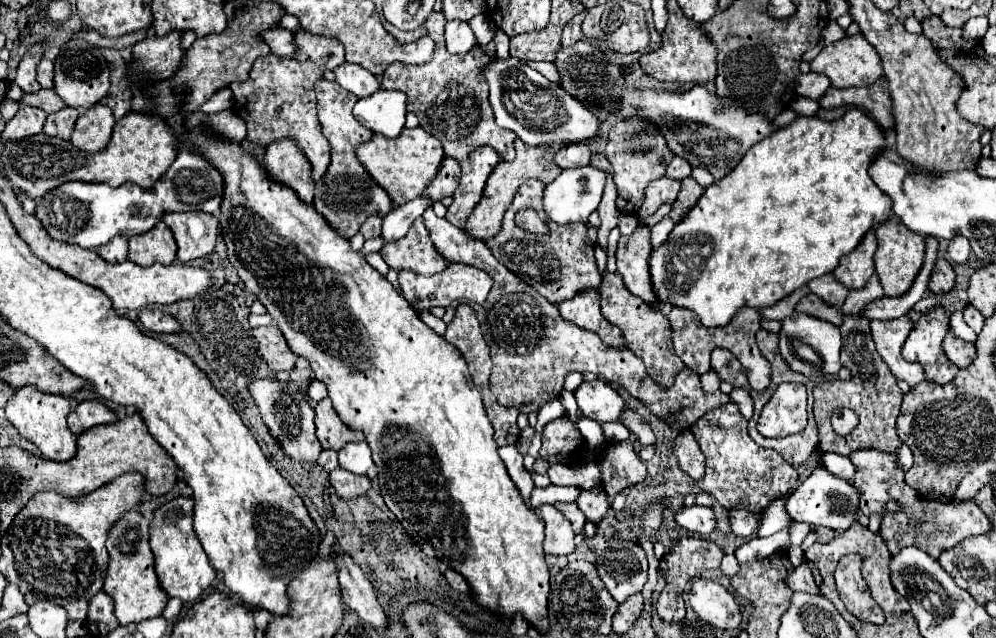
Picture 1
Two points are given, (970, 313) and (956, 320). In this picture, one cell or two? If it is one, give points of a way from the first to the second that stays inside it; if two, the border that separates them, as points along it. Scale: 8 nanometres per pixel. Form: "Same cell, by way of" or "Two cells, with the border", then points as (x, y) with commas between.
Two cells, with the border (963, 311), (964, 322), (966, 322), (966, 324), (968, 324), (968, 326), (970, 326), (970, 328), (976, 334), (978, 334)

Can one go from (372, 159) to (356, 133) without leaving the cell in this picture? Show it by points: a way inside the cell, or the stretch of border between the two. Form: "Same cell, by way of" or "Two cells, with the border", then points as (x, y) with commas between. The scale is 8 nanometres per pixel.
Two cells, with the border (373, 133), (372, 139), (369, 142), (360, 144), (356, 148), (356, 156), (364, 165), (367, 173), (370, 173), (371, 179), (374, 179), (390, 195)

